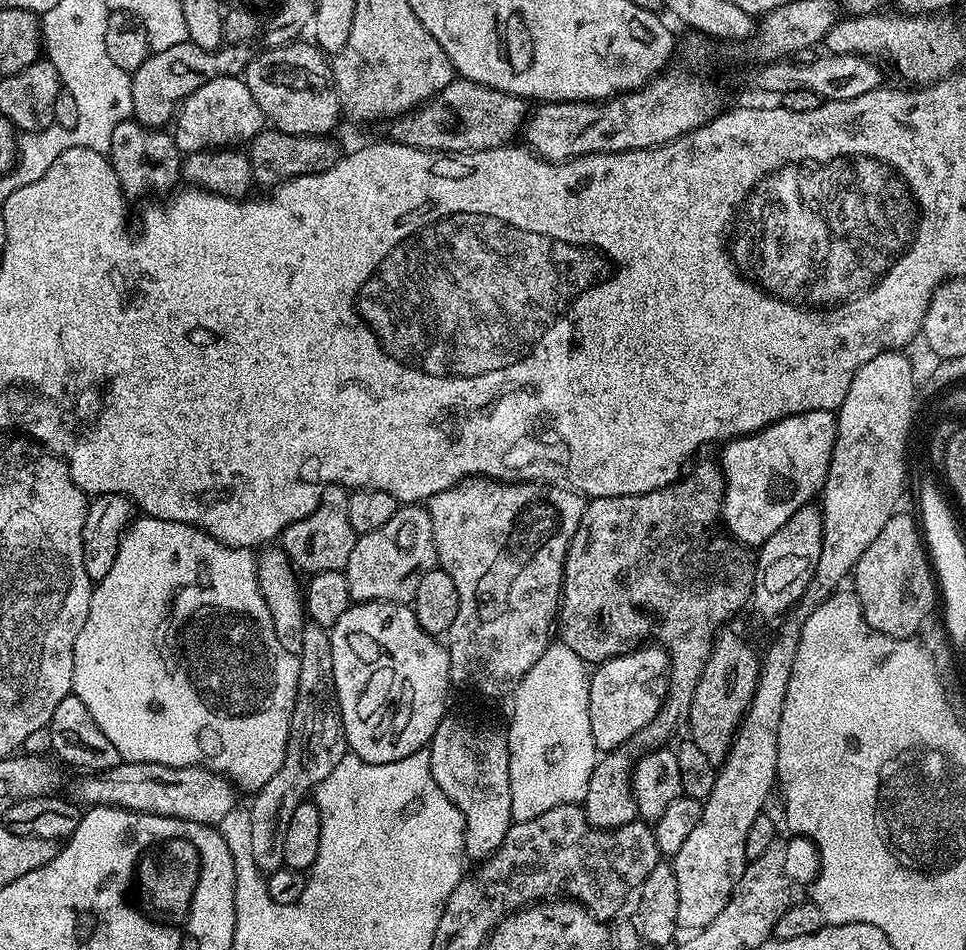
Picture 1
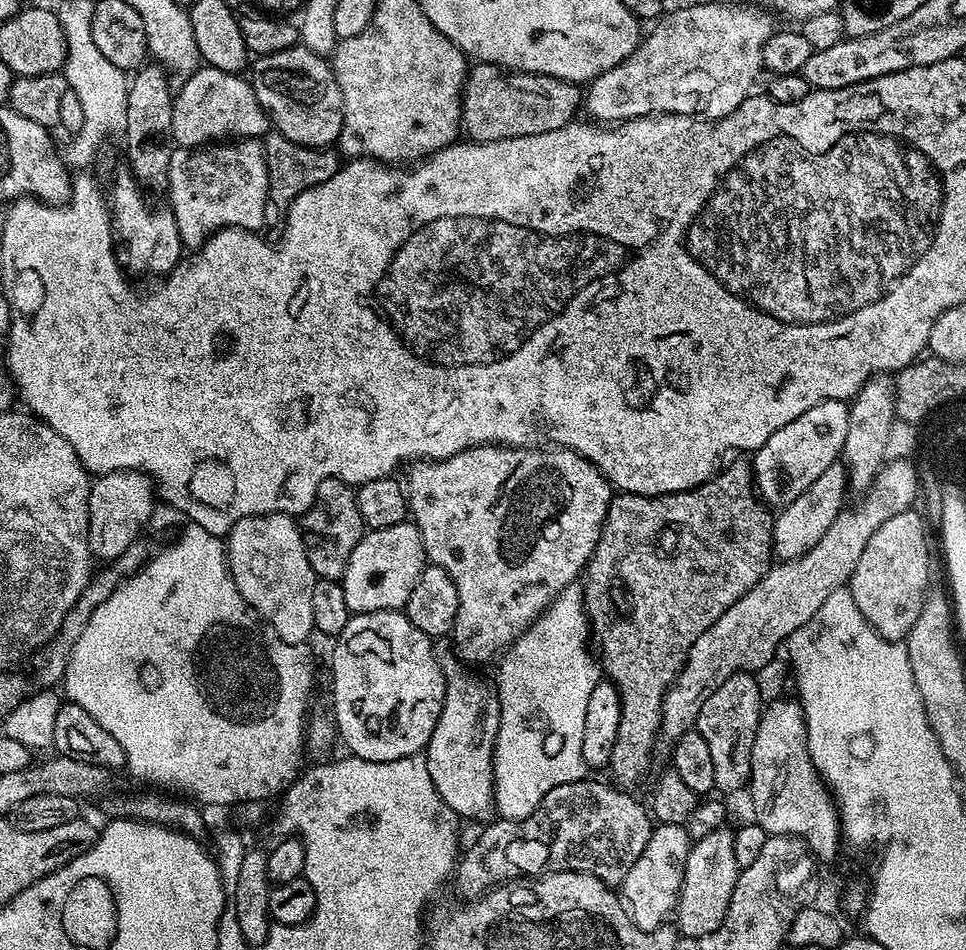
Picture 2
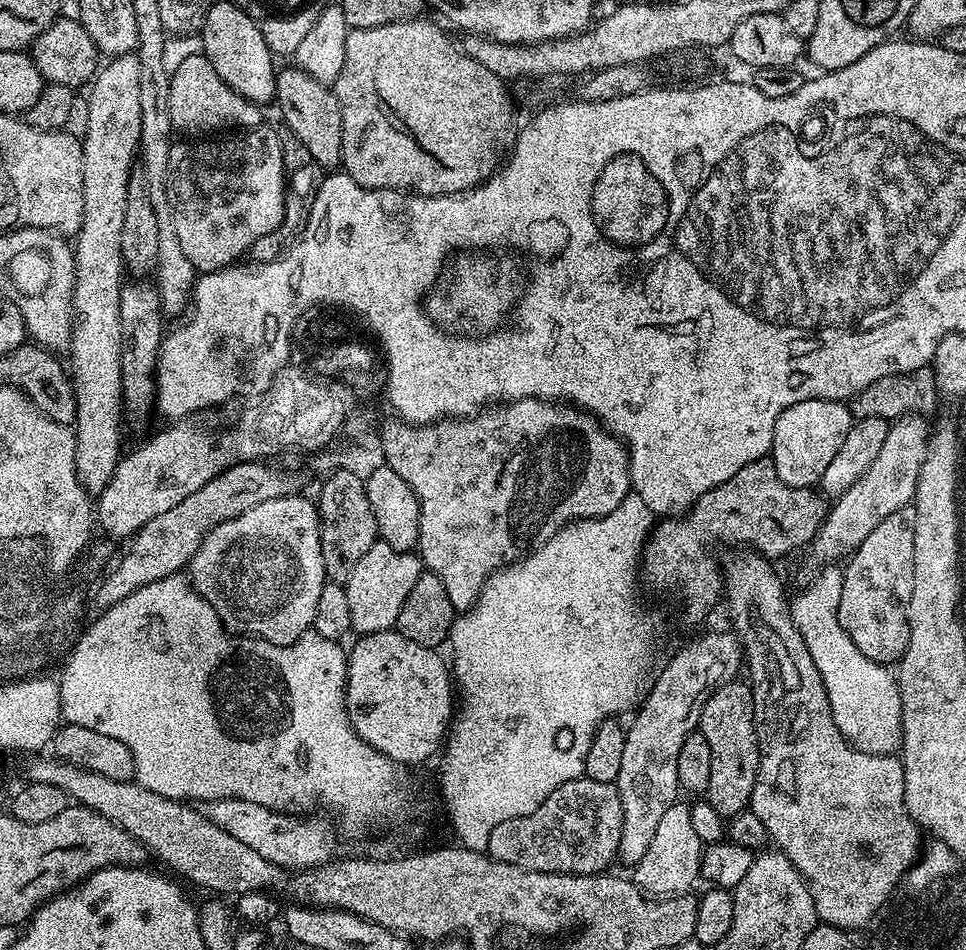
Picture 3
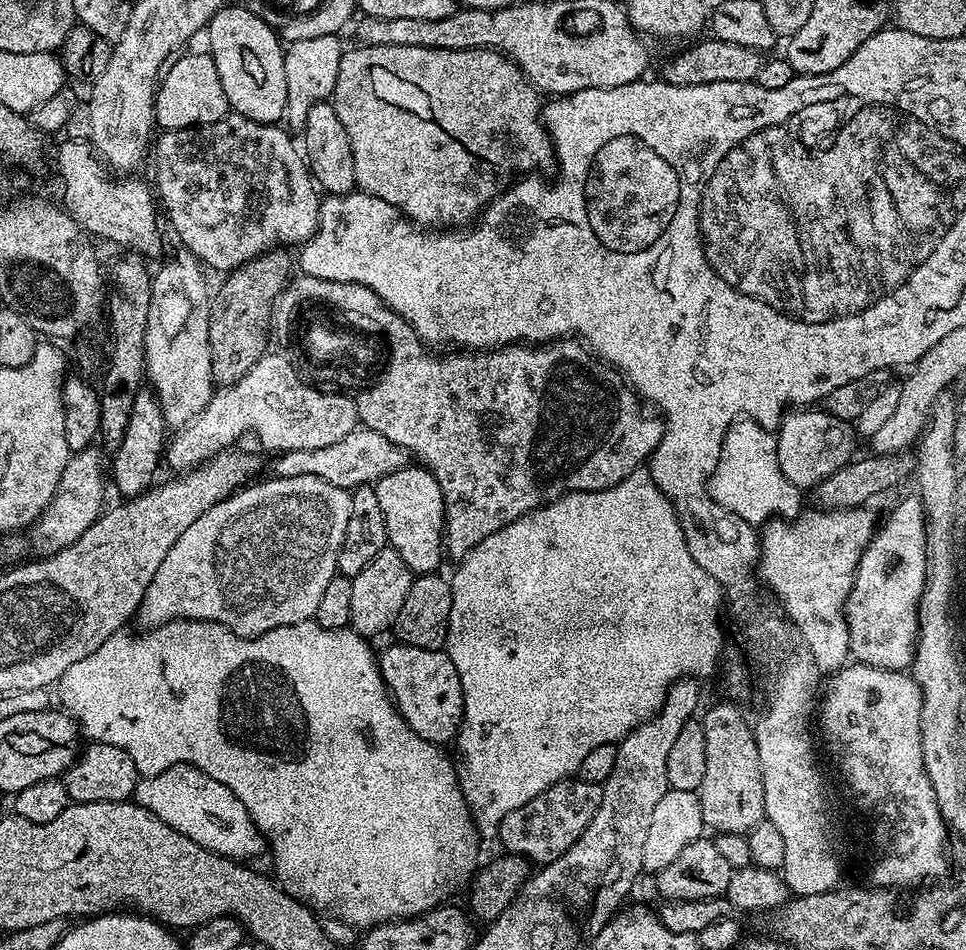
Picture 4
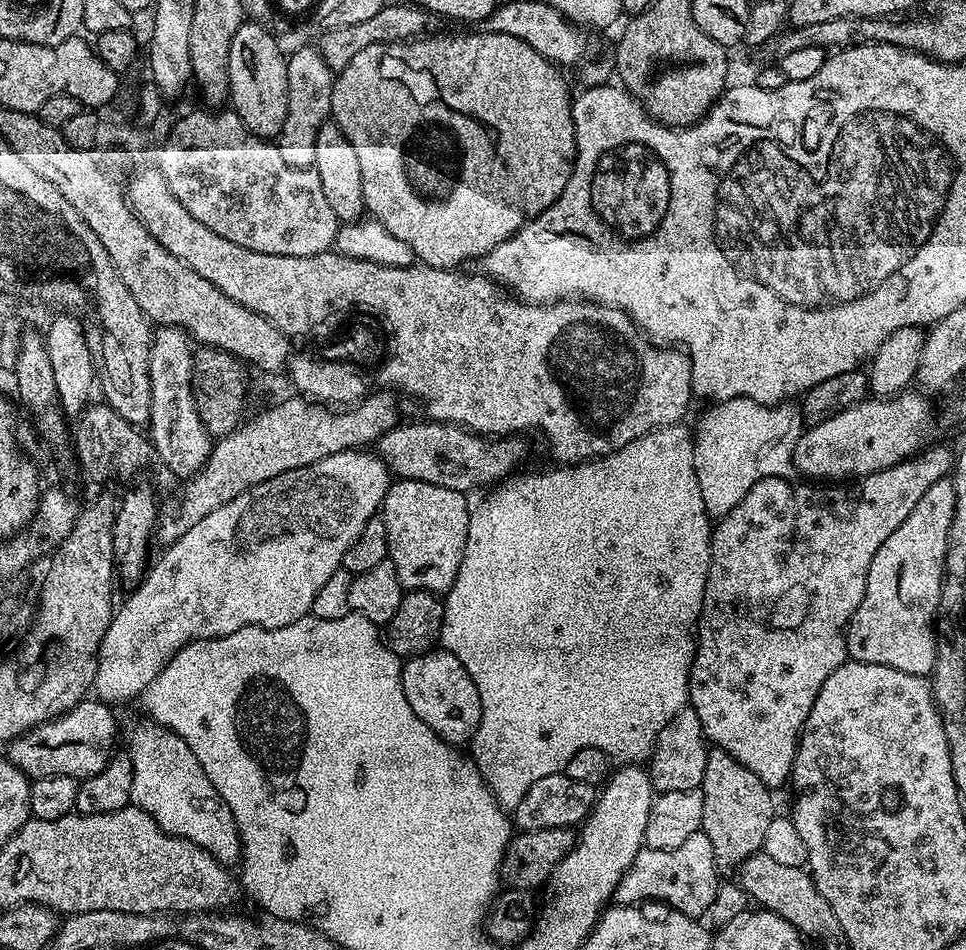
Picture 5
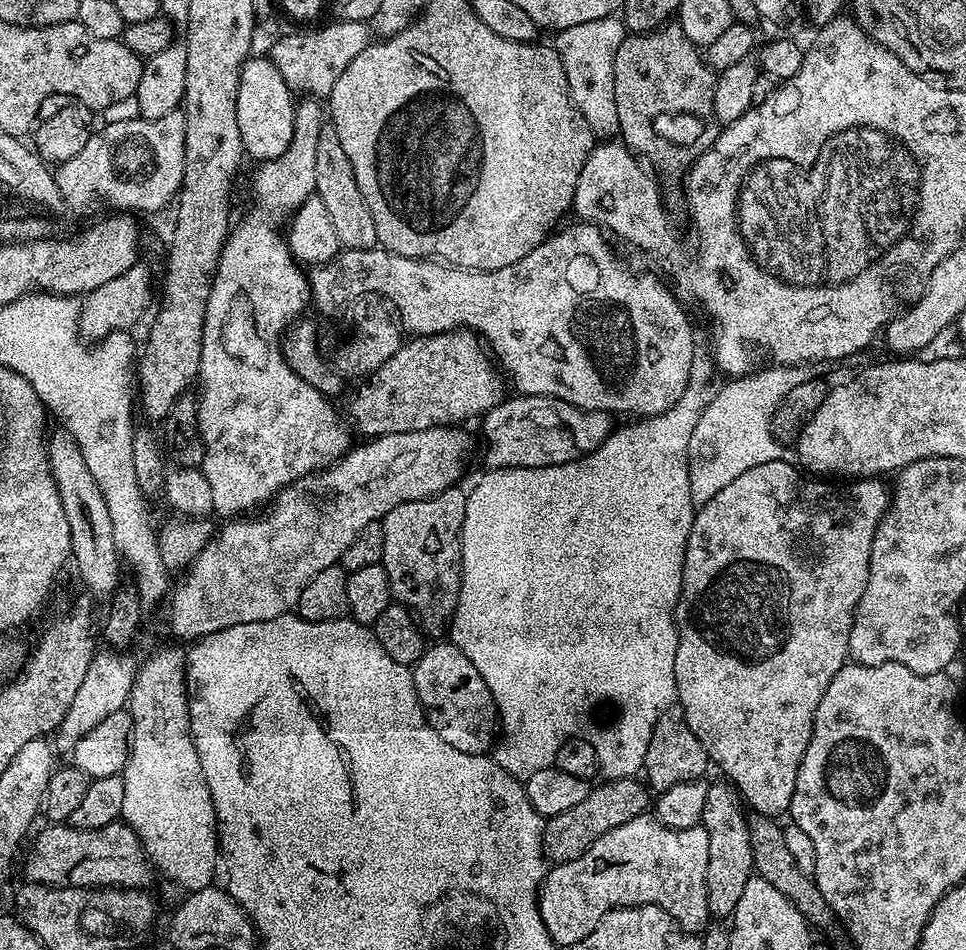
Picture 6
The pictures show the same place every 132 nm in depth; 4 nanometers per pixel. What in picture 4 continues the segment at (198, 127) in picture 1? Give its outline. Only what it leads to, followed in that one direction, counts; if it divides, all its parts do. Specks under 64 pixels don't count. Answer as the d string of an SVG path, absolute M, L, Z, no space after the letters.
M207 51L177 55L163 69L156 90L156 124L161 129L197 128L200 124L213 124L229 115L226 90L222 90L222 78L218 78L218 66L214 66Z

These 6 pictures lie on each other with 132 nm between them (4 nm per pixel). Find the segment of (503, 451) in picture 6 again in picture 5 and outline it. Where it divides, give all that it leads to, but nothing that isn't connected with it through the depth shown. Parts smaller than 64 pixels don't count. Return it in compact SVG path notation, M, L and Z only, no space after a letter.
M401 423L376 441L375 451L393 477L430 482L434 486L446 486L446 490L468 494L471 488L495 485L511 477L511 472L524 460L524 452L515 444L515 439L489 438L456 424L423 423Z

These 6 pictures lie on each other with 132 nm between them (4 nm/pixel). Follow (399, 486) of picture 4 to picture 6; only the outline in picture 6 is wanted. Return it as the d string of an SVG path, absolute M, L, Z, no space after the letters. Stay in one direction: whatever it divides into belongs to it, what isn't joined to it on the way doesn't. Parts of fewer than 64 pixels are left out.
M460 486L436 496L394 506L383 518L386 546L383 565L390 578L395 603L409 608L425 629L451 621L460 593L460 527L466 514L468 492Z

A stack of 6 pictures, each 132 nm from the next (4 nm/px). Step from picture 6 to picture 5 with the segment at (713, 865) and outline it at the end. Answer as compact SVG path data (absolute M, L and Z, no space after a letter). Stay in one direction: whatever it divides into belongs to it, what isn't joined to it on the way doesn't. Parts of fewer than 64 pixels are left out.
M709 747L706 774L702 774L699 787L702 794L702 831L714 846L714 862L721 873L739 869L746 858L761 851L766 842L766 829L778 814L772 805L773 789L768 788L758 774L746 770L738 758L722 748Z

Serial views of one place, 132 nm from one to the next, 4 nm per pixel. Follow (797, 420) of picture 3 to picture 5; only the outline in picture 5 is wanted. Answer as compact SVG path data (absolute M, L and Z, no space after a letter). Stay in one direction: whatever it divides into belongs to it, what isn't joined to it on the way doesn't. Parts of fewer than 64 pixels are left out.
M905 390L899 396L891 398L865 398L861 404L834 414L834 418L826 418L826 422L811 425L802 432L794 450L793 461L797 473L812 482L848 482L853 478L869 476L878 470L893 468L909 456L917 455L925 447L924 439L928 436L932 416L928 413L929 397L919 391L912 391Z

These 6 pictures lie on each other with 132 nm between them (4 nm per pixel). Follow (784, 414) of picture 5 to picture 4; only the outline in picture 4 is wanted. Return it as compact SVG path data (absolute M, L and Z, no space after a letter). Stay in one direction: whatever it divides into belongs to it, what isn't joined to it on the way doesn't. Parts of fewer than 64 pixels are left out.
M742 418L728 428L722 454L706 489L712 500L748 524L760 526L771 518L796 519L803 511L803 491L782 473L775 433Z

